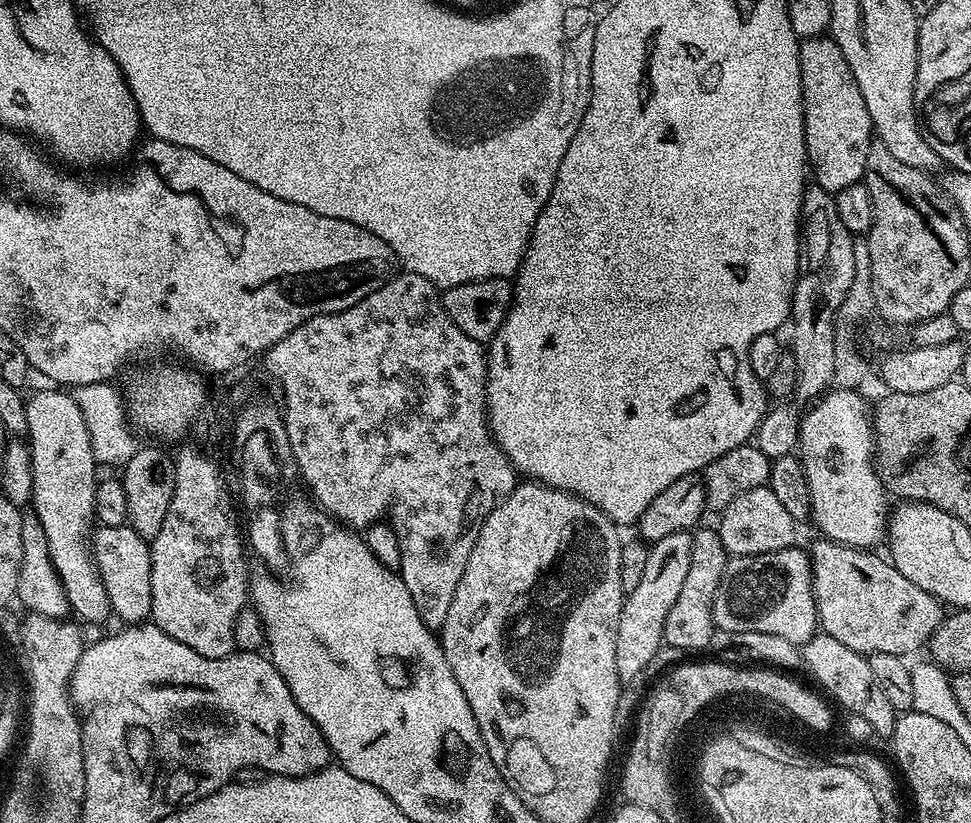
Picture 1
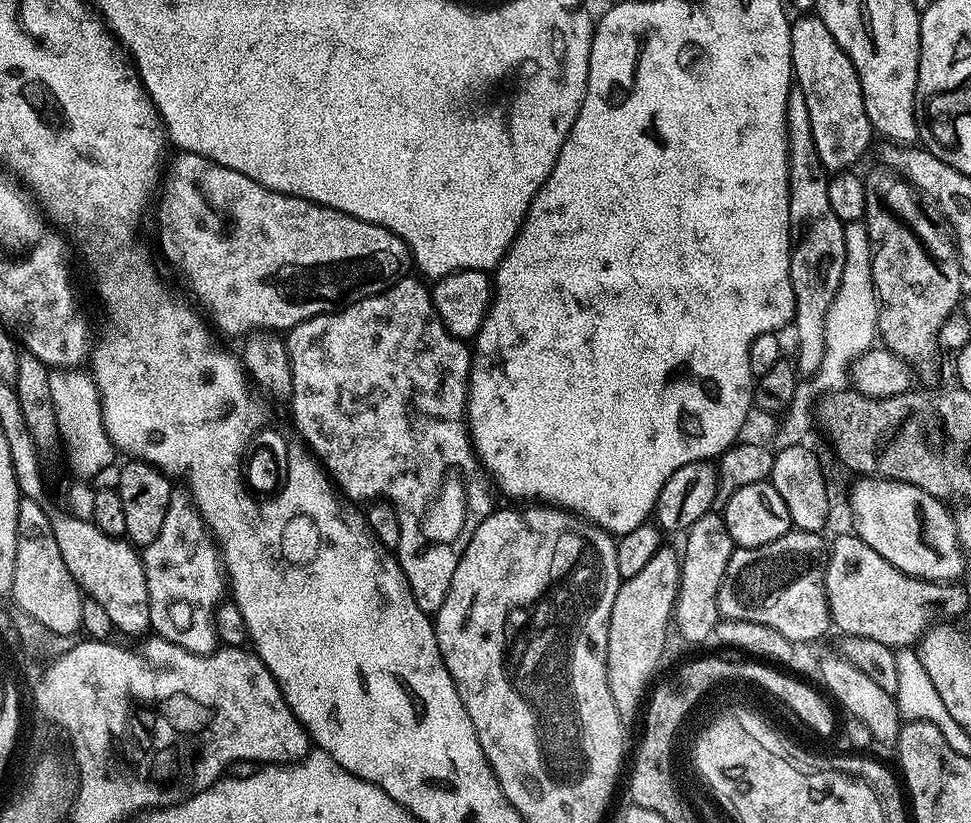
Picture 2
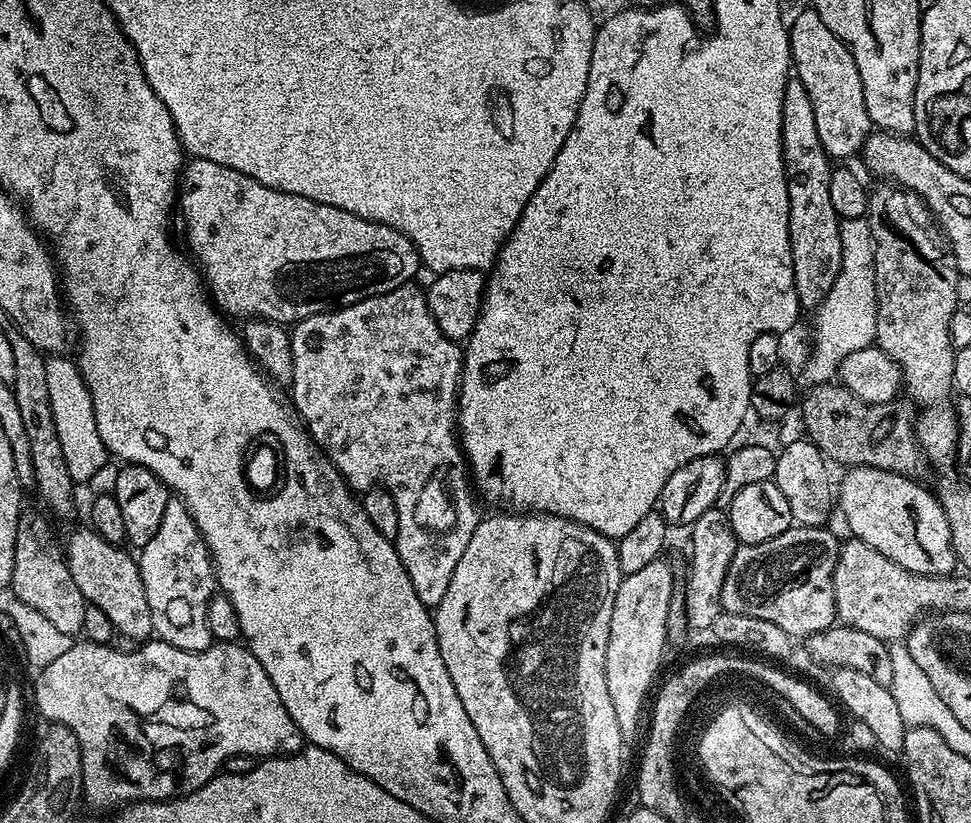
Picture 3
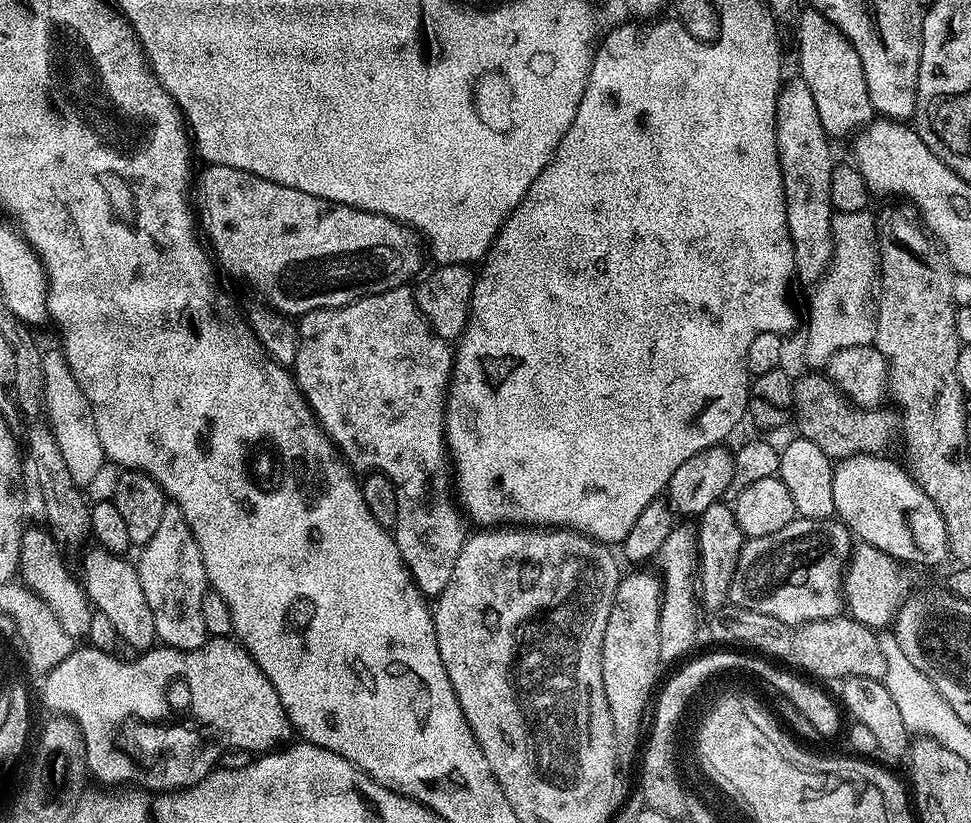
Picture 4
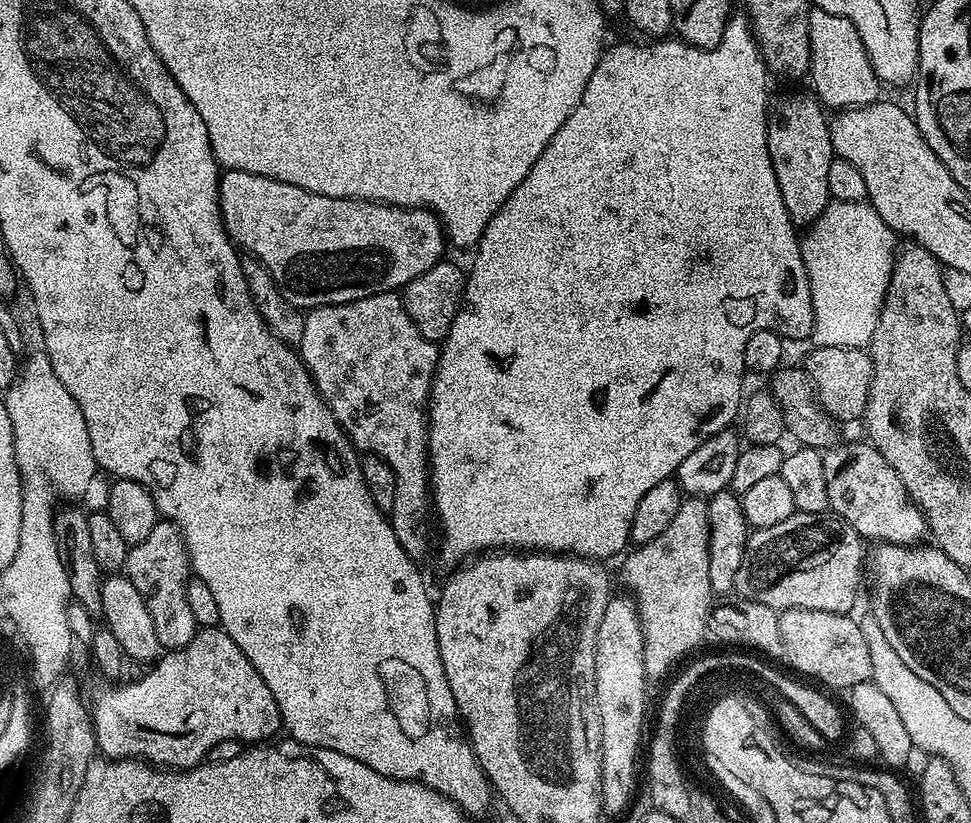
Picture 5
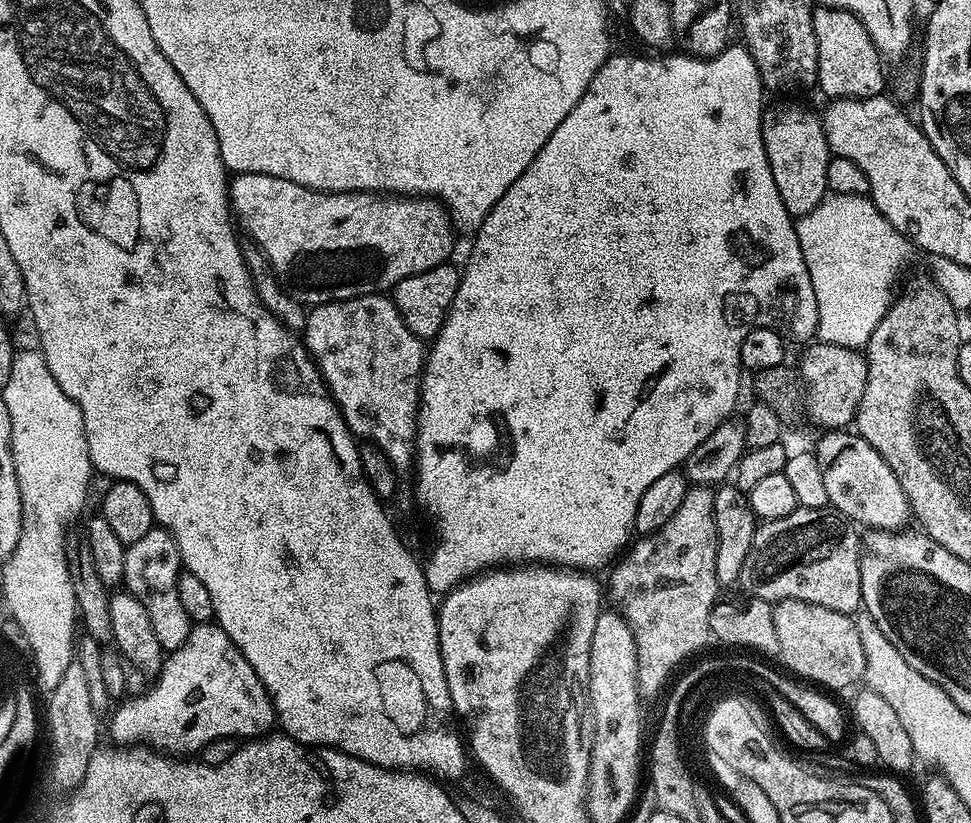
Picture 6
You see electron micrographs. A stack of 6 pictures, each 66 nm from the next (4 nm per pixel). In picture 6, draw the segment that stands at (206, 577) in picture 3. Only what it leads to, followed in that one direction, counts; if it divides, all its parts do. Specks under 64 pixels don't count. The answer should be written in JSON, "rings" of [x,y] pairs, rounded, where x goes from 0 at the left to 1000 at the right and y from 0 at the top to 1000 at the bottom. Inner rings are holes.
{"rings":[[[159,639],[142,659],[131,662],[130,688],[128,689],[127,713],[146,736],[150,736],[150,746],[154,746],[154,761],[159,770],[163,770],[163,780],[170,793],[178,792],[192,775],[198,764],[199,753],[187,741],[187,727],[183,727],[182,705],[187,694],[185,670],[179,654],[170,642]]]}

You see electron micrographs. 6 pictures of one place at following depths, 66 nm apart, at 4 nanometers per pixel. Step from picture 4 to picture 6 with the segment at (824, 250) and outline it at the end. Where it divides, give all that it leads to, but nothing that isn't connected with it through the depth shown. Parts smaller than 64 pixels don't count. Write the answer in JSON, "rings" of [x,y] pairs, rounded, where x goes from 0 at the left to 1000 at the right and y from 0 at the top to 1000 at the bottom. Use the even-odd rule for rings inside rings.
{"rings":[[[818,126],[790,130],[785,148],[785,170],[797,224],[805,237],[806,249],[818,265],[833,259],[852,237],[851,202],[856,185],[851,173],[848,147],[840,140]]]}

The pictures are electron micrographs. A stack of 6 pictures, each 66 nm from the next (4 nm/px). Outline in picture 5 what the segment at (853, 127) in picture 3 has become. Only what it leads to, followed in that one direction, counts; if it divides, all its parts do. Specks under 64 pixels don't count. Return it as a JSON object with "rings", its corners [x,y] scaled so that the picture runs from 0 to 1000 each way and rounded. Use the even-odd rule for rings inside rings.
{"rings":[[[837,9],[833,17],[833,53],[835,111],[850,132],[887,131],[890,126],[900,126],[907,120],[906,96],[900,90],[900,80],[880,27]]]}

